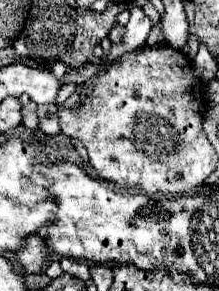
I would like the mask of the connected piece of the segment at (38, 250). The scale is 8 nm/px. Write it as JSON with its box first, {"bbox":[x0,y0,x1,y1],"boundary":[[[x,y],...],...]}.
{"bbox":[17,235,51,273],"boundary":[[[29,235],[25,239],[25,247],[17,251],[17,263],[25,273],[39,273],[43,263],[49,259],[51,251],[45,249],[45,241],[39,235]]]}

